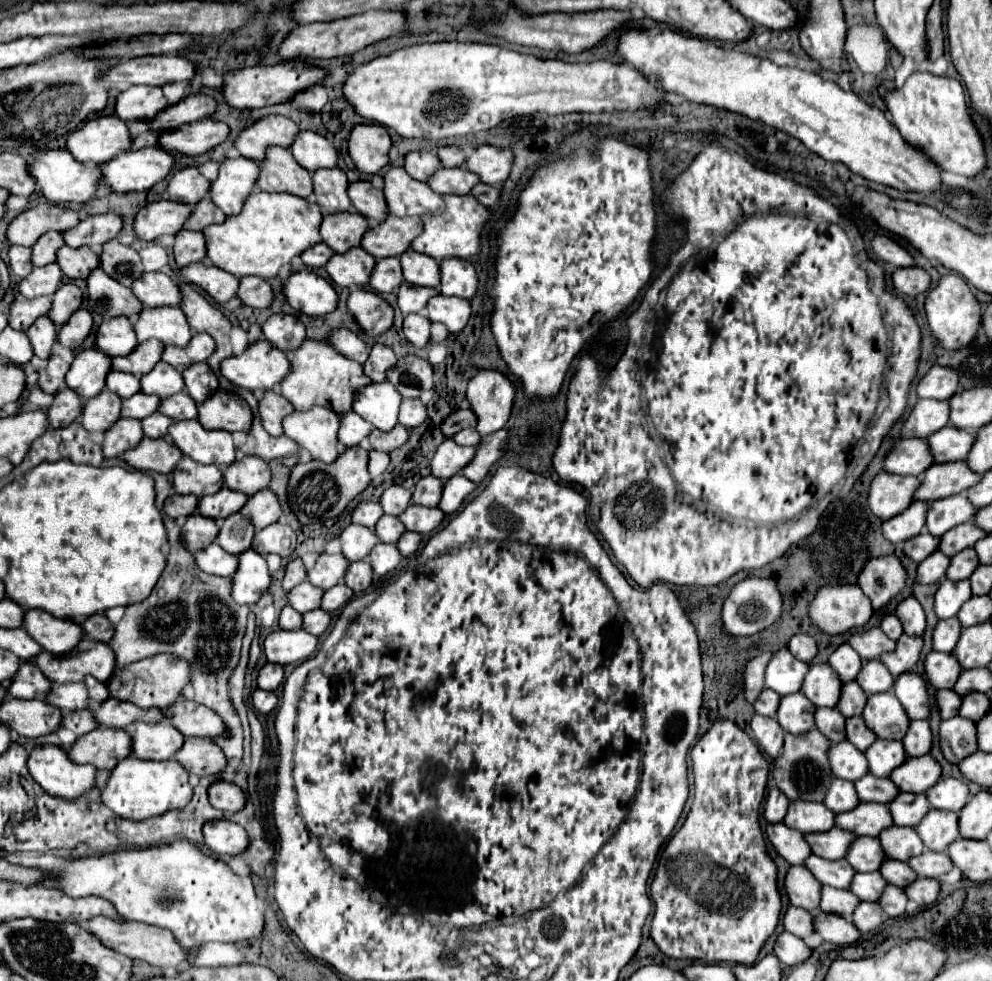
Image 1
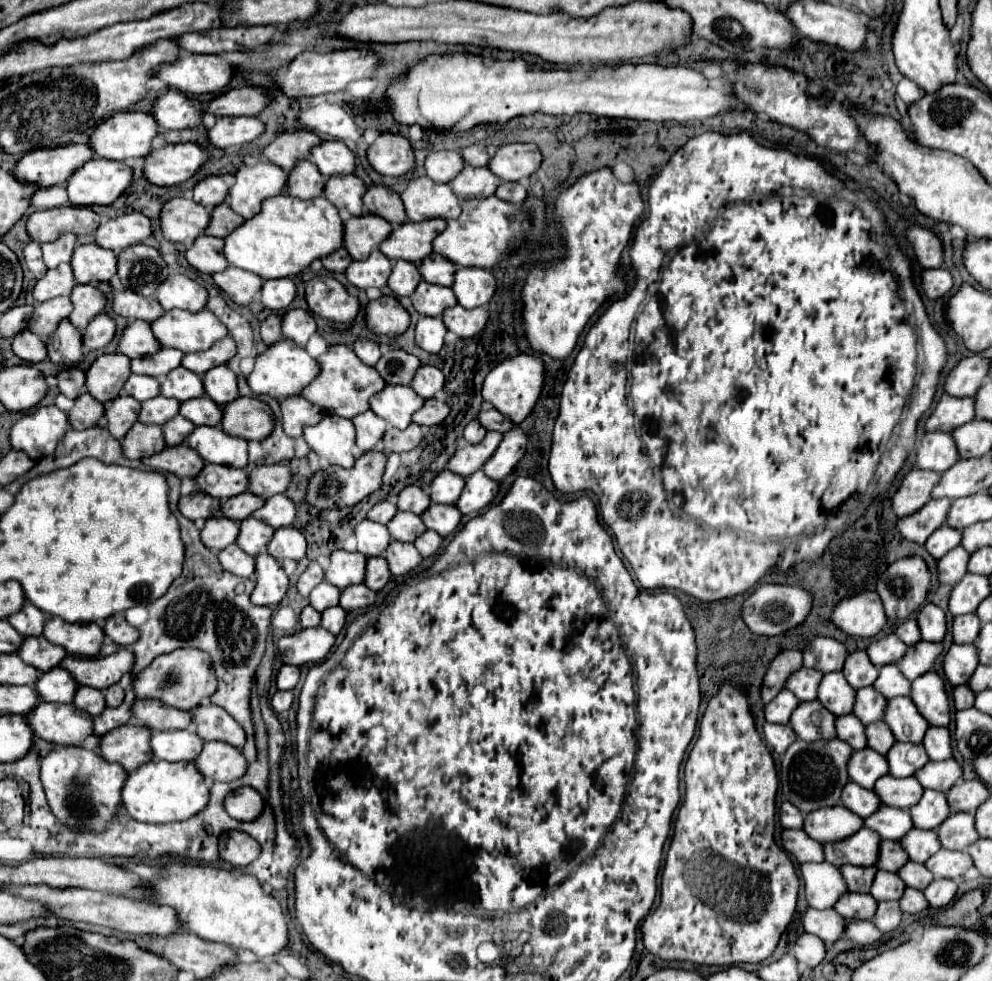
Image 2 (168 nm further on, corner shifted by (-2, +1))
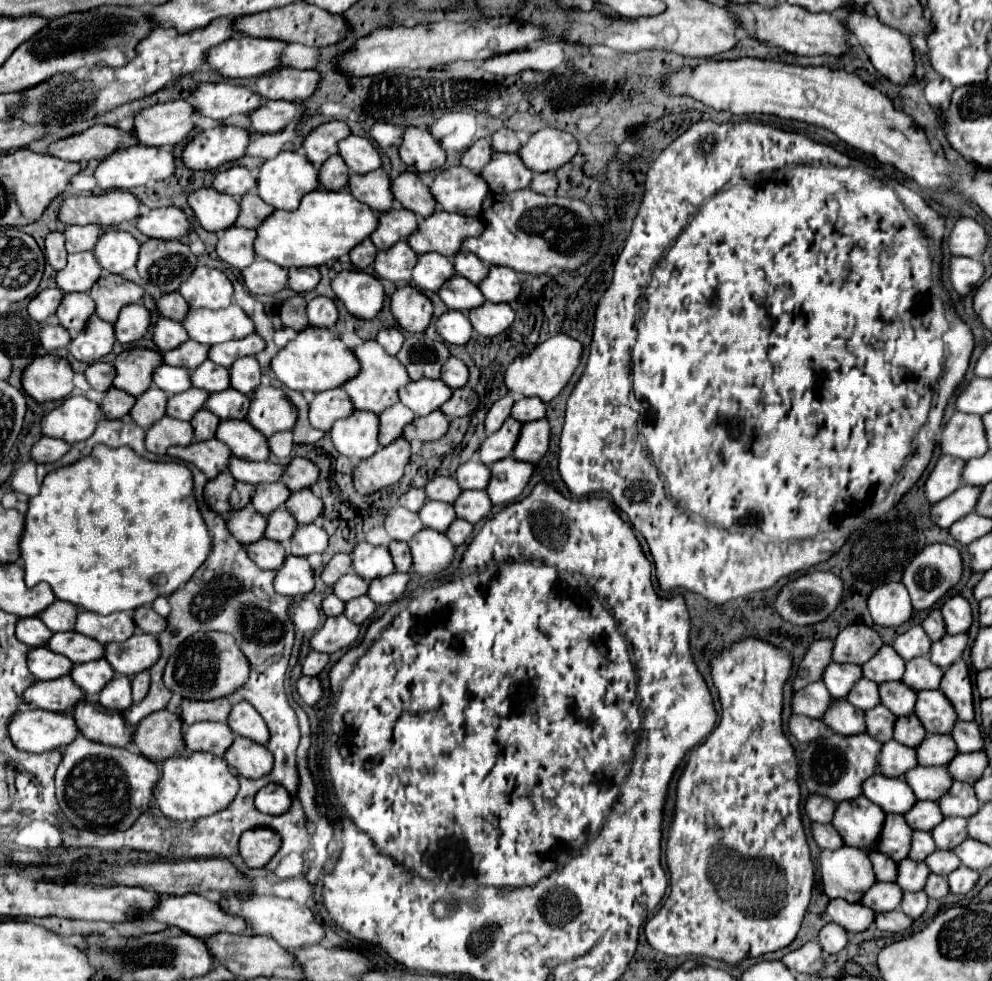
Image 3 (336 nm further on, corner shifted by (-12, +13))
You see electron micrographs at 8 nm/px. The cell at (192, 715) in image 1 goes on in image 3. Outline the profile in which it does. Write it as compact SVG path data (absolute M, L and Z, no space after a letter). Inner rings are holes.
M238 702L234 704L230 718L228 718L228 726L232 728L234 734L238 736L246 736L258 744L268 744L270 740L270 732L266 722L262 720L262 716L256 712L256 708L248 702Z

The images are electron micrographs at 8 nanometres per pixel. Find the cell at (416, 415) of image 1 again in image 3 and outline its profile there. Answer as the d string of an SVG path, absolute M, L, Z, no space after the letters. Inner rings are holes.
M464 386L464 388L460 388L460 390L454 390L452 398L450 398L440 410L442 410L446 416L450 416L450 420L454 420L454 418L468 416L470 412L474 412L474 410L478 408L478 404L480 404L478 394L476 394L472 388Z

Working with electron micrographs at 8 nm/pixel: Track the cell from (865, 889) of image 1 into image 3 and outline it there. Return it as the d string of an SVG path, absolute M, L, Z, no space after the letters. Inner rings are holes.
M910 858L898 862L898 884L904 892L918 892L924 888L930 876L930 868L924 862L914 862Z

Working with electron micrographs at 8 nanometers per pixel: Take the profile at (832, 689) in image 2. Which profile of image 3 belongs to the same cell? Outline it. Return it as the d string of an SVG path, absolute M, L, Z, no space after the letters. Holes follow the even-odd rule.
M862 678L860 682L856 682L856 686L852 688L852 692L846 698L850 704L854 704L860 710L868 710L868 708L876 708L880 704L880 692L878 692L878 684L872 680Z

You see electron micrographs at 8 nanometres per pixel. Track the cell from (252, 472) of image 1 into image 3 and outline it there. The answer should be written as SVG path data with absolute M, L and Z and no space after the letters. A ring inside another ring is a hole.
M294 458L290 466L286 466L282 480L292 492L296 492L296 490L314 486L318 482L318 476L320 476L320 470L316 464L312 464L306 458Z

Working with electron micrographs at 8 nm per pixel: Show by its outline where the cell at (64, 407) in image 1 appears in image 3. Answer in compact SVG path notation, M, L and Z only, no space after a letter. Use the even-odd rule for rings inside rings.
M110 388L104 402L102 402L102 412L106 418L122 418L126 414L130 414L132 404L136 402L136 398L132 398L132 394L122 392L118 388Z

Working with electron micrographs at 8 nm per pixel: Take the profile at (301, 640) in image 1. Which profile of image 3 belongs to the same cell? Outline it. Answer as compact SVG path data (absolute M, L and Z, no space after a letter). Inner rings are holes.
M340 614L340 616L328 618L324 626L318 632L314 632L314 636L310 638L310 646L316 652L332 654L352 646L358 634L360 634L360 626L352 624L344 614Z

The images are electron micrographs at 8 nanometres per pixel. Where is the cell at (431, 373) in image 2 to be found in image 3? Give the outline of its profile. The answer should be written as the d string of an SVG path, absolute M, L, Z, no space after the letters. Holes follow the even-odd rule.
M450 358L446 364L444 364L444 368L442 368L442 380L452 388L452 390L456 390L456 388L462 388L462 386L466 386L468 384L468 366L462 362L462 360L458 360L458 358Z

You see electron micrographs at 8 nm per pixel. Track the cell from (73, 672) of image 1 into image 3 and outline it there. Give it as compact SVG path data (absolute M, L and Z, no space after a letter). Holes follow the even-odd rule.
M134 634L130 638L130 648L116 642L104 646L104 658L124 676L150 670L158 662L160 654L160 642L152 634Z

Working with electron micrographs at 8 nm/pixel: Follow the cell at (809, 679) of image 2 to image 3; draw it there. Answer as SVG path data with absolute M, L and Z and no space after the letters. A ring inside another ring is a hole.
M832 662L826 672L824 672L824 684L828 686L830 694L834 698L846 698L848 692L854 688L856 680L860 680L862 674L862 666L856 664L836 664Z

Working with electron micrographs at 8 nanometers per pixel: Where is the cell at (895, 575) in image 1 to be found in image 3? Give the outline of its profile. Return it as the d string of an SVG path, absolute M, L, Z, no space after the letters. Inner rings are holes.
M930 544L908 564L902 576L902 584L908 588L914 608L926 610L936 606L960 582L962 572L964 572L964 562L958 548L948 544Z

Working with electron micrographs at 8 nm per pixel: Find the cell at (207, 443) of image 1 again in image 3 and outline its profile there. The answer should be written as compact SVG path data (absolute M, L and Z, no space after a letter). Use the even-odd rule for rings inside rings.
M226 420L220 422L216 438L228 444L232 454L240 460L268 460L270 458L270 448L268 440L262 432L252 428L246 420Z

